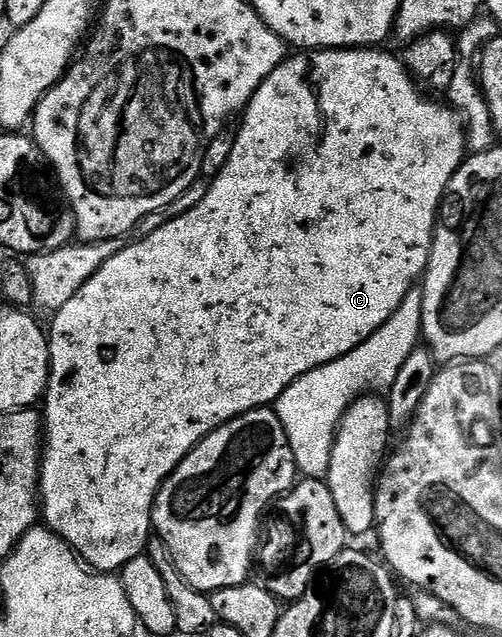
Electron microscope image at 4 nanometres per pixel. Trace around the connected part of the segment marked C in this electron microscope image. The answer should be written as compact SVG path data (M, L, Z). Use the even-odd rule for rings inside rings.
M367 47L365 49L312 49L298 51L293 55L287 56L286 60L280 63L280 67L276 67L276 71L272 71L272 75L268 75L268 79L264 79L260 83L260 87L246 104L245 110L240 117L242 126L237 127L234 134L232 153L228 156L228 161L223 169L207 184L204 199L200 199L200 203L196 207L184 211L184 215L166 220L164 227L159 227L157 231L152 231L152 235L148 235L139 241L127 243L124 251L112 255L112 259L108 259L108 263L104 263L104 267L100 267L100 271L96 271L96 275L92 275L92 279L88 279L88 283L84 283L84 287L80 287L80 291L76 291L76 295L72 295L72 299L68 299L68 303L64 303L64 307L60 307L60 311L54 314L49 322L50 378L46 384L46 392L44 394L44 406L46 405L46 409L44 408L44 448L40 454L40 476L38 478L40 517L44 522L45 528L52 530L60 539L67 541L89 568L99 573L113 574L115 571L121 570L122 566L132 559L143 556L152 540L154 500L158 494L158 488L166 482L167 475L214 429L218 429L224 423L228 423L253 409L273 406L274 402L278 400L278 396L297 377L312 371L316 367L332 363L336 359L348 355L348 351L360 347L360 343L364 343L364 339L368 339L381 325L388 323L388 319L396 311L396 307L400 307L400 303L404 303L404 295L408 295L408 291L415 288L416 282L423 276L433 247L435 226L439 223L439 209L442 205L442 197L449 187L449 180L452 179L454 172L462 166L462 162L468 153L466 131L463 118L449 104L424 95L423 90L419 88L414 78L410 76L410 72L407 71L401 56L393 57L390 53L381 53L382 51L378 47Z

